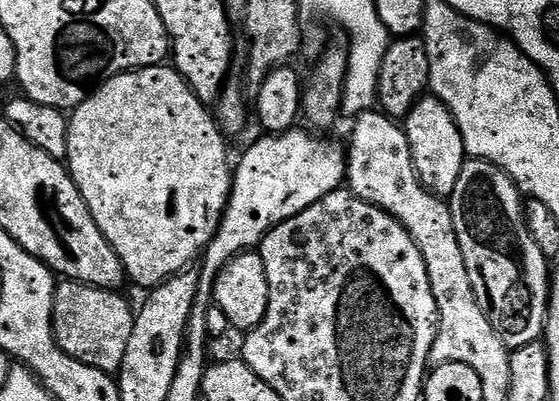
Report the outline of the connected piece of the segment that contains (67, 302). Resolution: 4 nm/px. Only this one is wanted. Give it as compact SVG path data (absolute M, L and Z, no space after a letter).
M63 280L55 288L55 311L51 317L51 325L55 327L55 342L63 353L73 360L81 360L81 364L89 364L89 368L97 368L101 372L114 375L121 368L121 360L125 360L125 348L129 345L129 332L133 332L135 316L122 293L113 290L102 290L96 286L86 286L83 282Z

